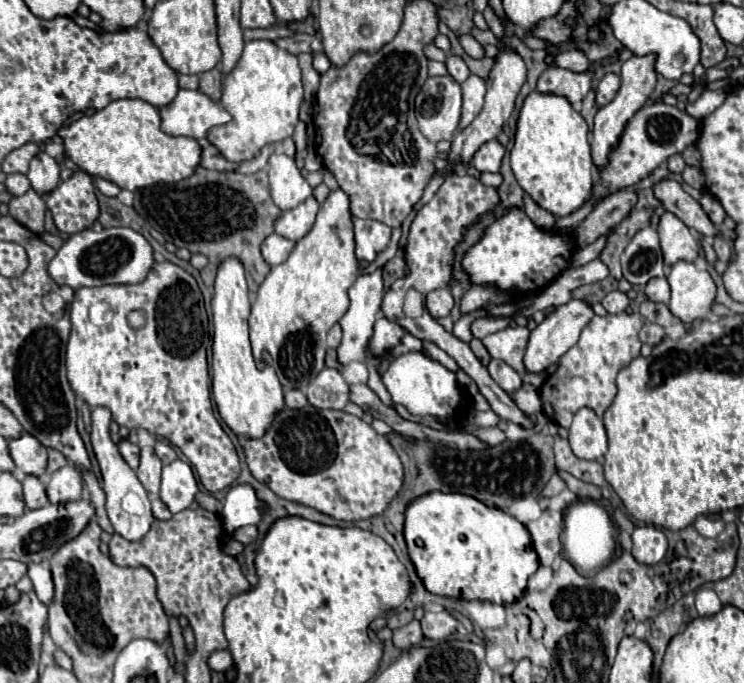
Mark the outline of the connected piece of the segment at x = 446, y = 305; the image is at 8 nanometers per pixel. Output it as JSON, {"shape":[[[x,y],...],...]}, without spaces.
{"shape":[[[445,287],[445,289],[435,289],[433,293],[429,293],[427,295],[427,309],[435,319],[447,317],[451,313],[451,309],[453,309],[451,289]]]}

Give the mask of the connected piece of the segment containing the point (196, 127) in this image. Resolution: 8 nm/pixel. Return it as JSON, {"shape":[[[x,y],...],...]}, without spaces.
{"shape":[[[181,89],[171,105],[161,107],[161,129],[173,137],[207,137],[211,127],[231,121],[229,111],[201,91]]]}

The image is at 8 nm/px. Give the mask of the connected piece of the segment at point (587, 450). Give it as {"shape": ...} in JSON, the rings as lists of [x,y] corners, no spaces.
{"shape":[[[591,409],[577,411],[569,427],[569,443],[579,459],[593,461],[603,457],[607,451],[607,435],[603,421]]]}

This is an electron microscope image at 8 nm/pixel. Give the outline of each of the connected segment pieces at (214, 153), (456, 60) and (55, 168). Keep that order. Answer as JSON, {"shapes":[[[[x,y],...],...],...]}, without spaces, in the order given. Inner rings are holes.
{"shapes":[[[[207,147],[203,149],[203,161],[201,167],[205,169],[217,169],[217,171],[235,171],[239,163],[227,163],[227,159],[223,159],[223,155],[219,153],[217,147]]],[[[449,55],[447,57],[447,61],[445,61],[445,65],[447,65],[447,69],[449,69],[449,75],[457,81],[457,83],[463,83],[467,77],[469,77],[469,67],[465,65],[465,61],[461,59],[461,57],[457,57],[457,55]]],[[[41,151],[41,153],[37,153],[37,157],[33,157],[27,177],[31,181],[31,187],[39,195],[45,195],[59,183],[59,165],[53,157],[49,157],[45,151]]]]}

